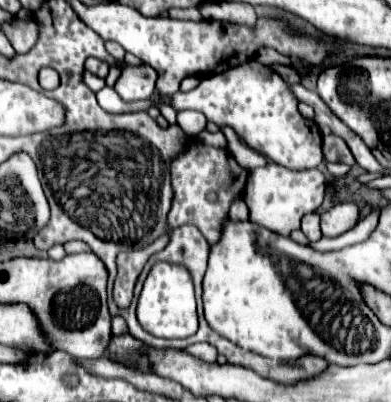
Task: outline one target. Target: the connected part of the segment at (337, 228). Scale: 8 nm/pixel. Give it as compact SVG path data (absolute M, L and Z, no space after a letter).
M341 202L321 214L323 236L339 236L355 226L359 208L353 202Z

